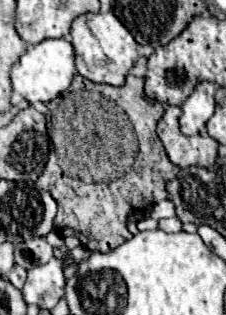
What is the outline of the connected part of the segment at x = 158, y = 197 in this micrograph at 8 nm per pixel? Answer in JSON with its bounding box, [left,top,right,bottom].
[38,75,180,251]

